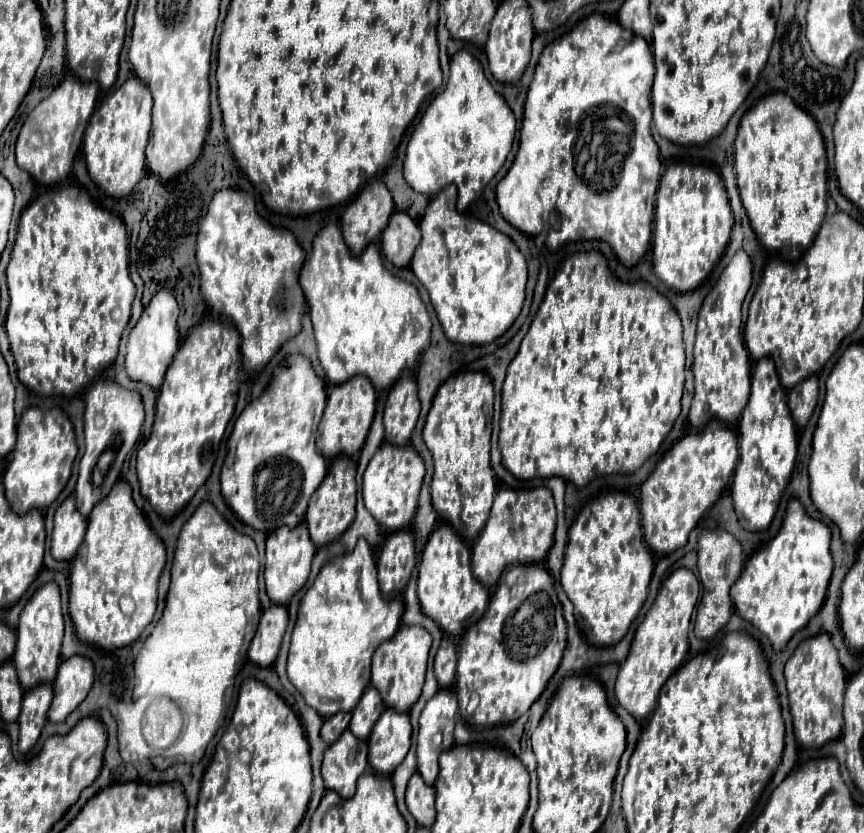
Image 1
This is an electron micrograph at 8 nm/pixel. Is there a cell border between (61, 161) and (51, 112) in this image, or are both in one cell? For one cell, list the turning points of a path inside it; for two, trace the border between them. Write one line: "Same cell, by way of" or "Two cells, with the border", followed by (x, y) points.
Same cell, by way of (61, 131)

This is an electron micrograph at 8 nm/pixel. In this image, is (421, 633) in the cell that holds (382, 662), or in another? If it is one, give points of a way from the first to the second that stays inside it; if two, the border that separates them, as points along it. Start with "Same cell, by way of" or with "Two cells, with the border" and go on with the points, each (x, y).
Same cell, by way of (400, 644)

